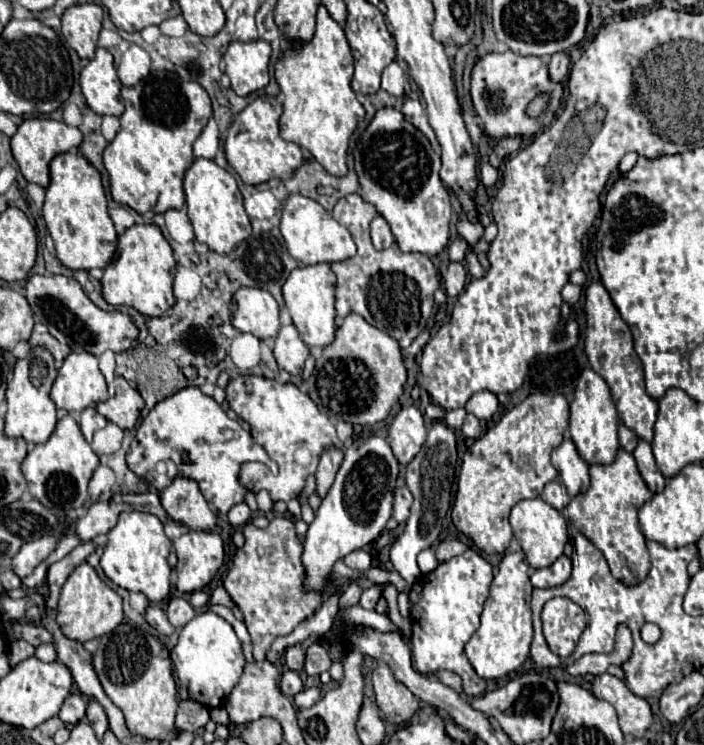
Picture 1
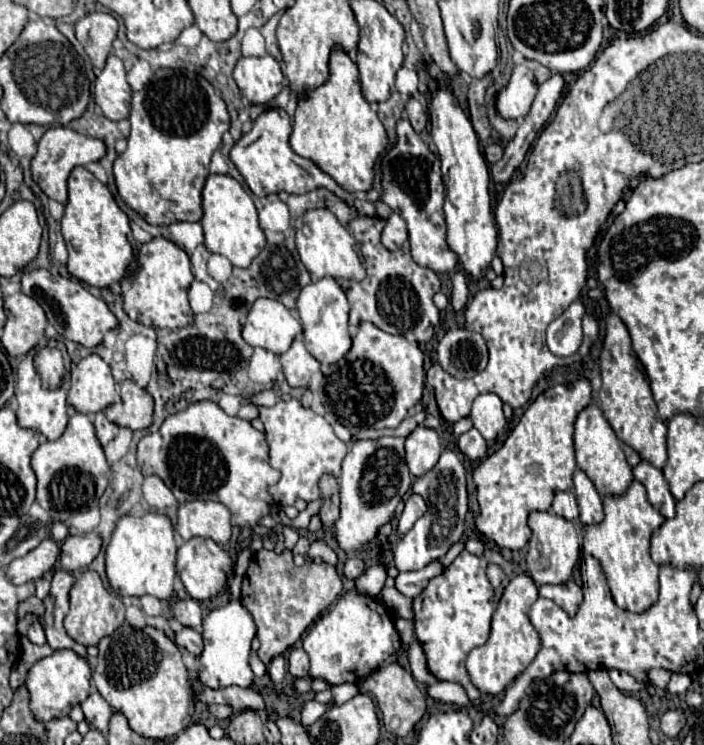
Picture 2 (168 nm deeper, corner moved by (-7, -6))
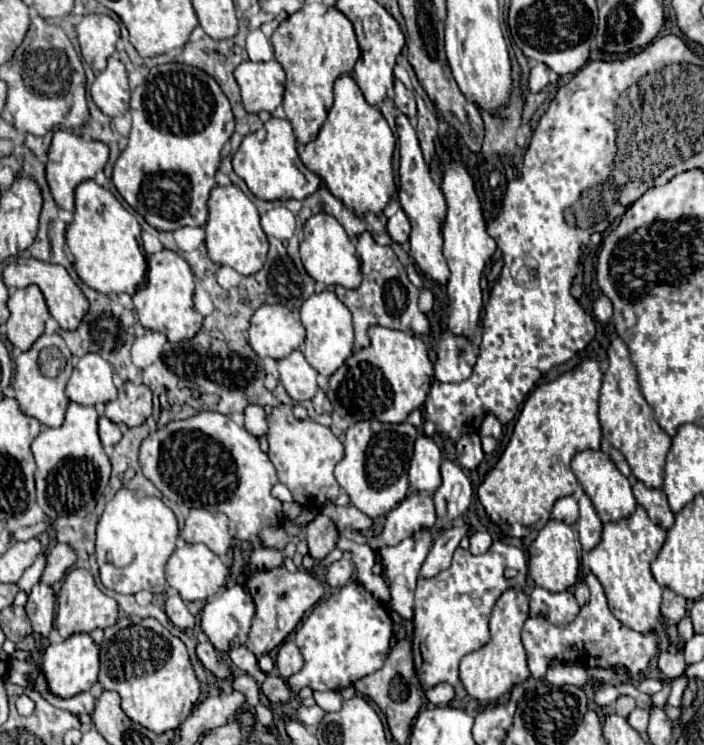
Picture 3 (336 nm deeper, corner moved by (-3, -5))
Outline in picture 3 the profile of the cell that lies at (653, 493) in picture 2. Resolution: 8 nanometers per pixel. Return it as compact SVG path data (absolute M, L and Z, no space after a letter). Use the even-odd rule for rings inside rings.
M634 481L632 483L632 489L634 489L634 497L638 501L638 505L642 505L648 513L648 517L664 527L664 529L670 529L672 523L674 523L674 513L672 509L668 507L668 501L666 501L666 493L662 489L654 489L654 487L646 487L642 481Z

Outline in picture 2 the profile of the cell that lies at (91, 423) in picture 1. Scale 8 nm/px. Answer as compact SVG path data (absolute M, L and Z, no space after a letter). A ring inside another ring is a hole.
M98 412L98 414L94 416L94 426L96 426L96 434L98 434L98 440L100 440L102 446L106 446L106 444L108 444L110 440L114 440L116 434L118 434L118 426L112 424L112 422L104 416L104 412Z

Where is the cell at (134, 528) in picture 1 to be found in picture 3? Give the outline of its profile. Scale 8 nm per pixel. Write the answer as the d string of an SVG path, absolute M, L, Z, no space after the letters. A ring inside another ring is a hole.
M120 489L106 505L96 529L96 557L102 585L116 593L162 593L166 585L164 567L178 539L178 523L170 507L156 497L136 501L134 493Z

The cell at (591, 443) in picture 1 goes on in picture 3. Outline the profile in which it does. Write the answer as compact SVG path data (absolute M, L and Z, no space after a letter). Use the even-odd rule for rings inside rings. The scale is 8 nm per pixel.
M586 449L586 451L576 453L574 459L572 459L572 471L574 471L576 479L582 483L584 491L588 493L588 497L592 499L592 503L594 503L594 507L598 511L598 517L602 519L602 523L624 519L624 517L628 517L634 511L636 499L632 495L630 481L618 471L618 467L610 459L610 455L604 453L602 449L598 449L598 451Z

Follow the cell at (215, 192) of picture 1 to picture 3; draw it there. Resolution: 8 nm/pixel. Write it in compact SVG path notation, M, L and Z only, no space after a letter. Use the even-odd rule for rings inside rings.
M216 185L210 191L208 211L208 221L204 225L208 257L216 265L230 265L240 275L256 273L262 267L268 251L268 241L260 227L260 215L256 205L236 185Z

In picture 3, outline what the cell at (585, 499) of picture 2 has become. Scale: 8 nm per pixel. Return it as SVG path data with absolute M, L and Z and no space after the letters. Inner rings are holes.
M586 493L580 495L578 505L580 505L580 519L578 519L580 543L582 543L584 551L590 551L590 547L594 547L594 543L598 543L598 539L602 535L602 521Z

